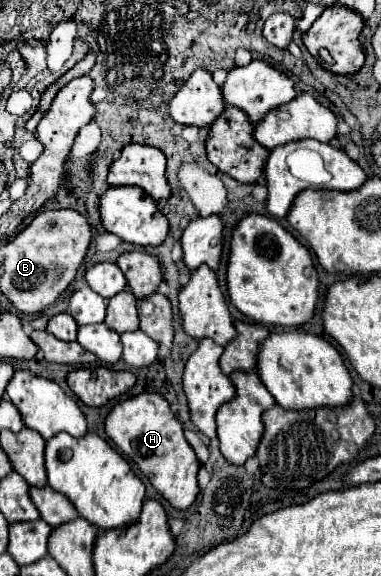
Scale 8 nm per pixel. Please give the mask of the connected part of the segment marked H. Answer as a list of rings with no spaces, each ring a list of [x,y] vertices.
[[[140,393],[126,401],[116,403],[104,421],[106,435],[116,447],[130,457],[140,471],[150,479],[152,487],[176,509],[188,509],[198,495],[196,473],[200,463],[194,449],[184,437],[182,423],[170,411],[168,401],[158,393]]]

